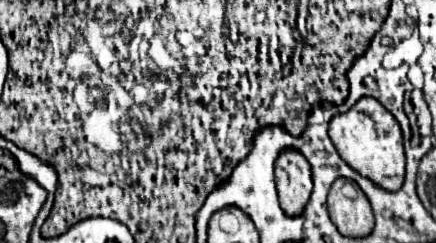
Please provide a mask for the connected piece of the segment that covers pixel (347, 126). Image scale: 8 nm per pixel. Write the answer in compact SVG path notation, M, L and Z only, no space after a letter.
M374 98L358 100L346 114L338 114L330 122L330 138L336 146L340 158L360 172L364 178L372 180L376 186L396 192L402 188L404 182L404 144L402 144L402 130L396 118Z

